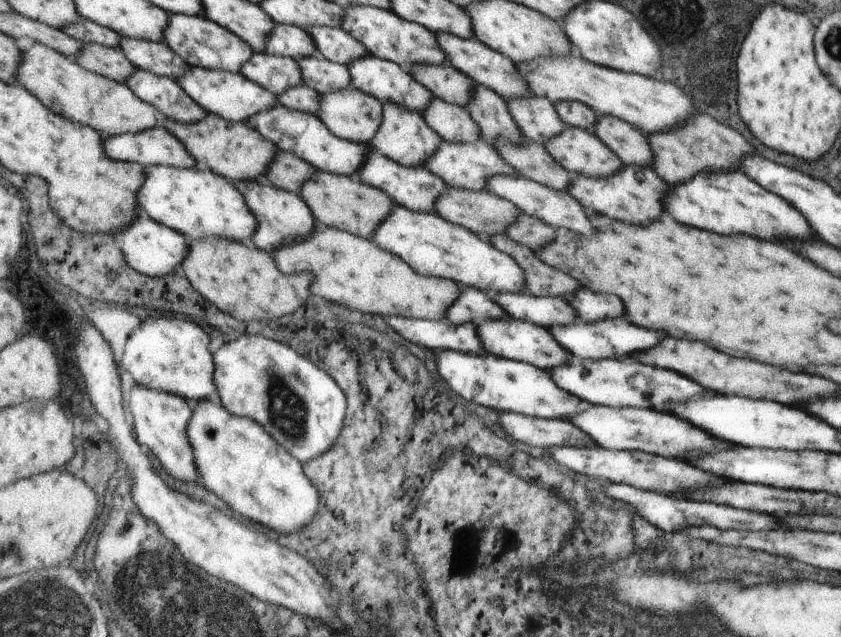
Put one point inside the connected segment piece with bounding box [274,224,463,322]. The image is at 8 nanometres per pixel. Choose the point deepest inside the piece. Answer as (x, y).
(355, 272)

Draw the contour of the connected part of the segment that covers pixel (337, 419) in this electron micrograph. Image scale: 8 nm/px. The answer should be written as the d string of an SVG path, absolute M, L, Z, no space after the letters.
M246 334L246 336L238 336L236 342L229 342L222 346L222 348L215 354L215 360L217 364L216 384L218 384L219 400L222 401L224 406L228 407L228 410L232 411L232 414L236 416L248 416L248 418L254 418L256 422L260 422L266 430L270 428L270 434L292 454L303 462L304 464L310 464L314 460L318 460L320 456L324 456L334 444L336 440L340 438L342 430L344 430L344 420L346 420L346 412L348 412L348 396L346 392L342 390L342 386L330 376L329 369L325 368L323 364L319 364L311 359L311 356L304 356L300 351L297 351L293 346L288 343L268 338L264 335Z

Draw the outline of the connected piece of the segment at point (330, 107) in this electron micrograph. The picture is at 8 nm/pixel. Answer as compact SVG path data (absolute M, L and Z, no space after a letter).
M353 84L350 88L323 94L319 117L340 135L340 138L369 144L383 124L383 103L373 95L364 94L364 91Z

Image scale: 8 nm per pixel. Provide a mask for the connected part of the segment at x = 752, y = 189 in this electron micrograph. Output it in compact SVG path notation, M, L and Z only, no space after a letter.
M742 170L736 172L708 172L708 174L696 174L692 180L671 186L668 196L664 200L664 210L676 218L676 222L684 222L688 226L700 226L704 230L712 230L718 234L754 234L760 238L770 238L770 240L784 240L784 238L808 238L810 228L806 228L806 220L800 214L800 210L792 206L786 199L775 192L760 186L755 179L751 179Z

